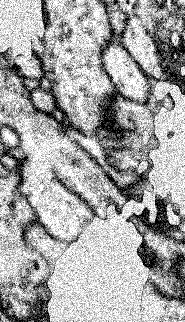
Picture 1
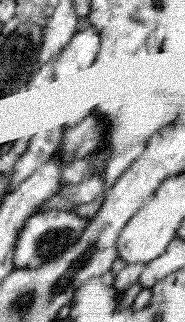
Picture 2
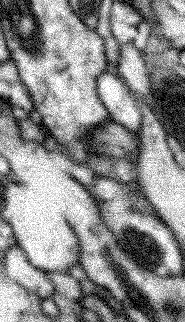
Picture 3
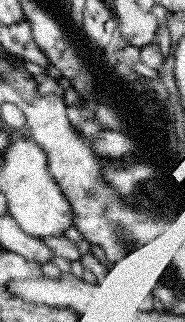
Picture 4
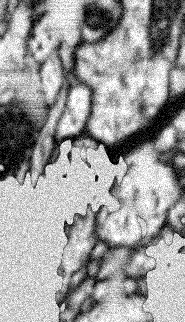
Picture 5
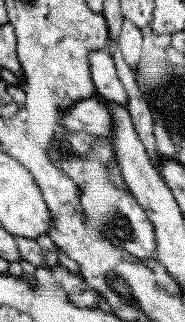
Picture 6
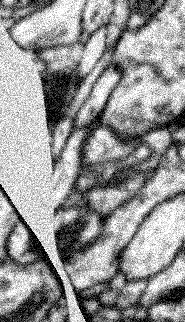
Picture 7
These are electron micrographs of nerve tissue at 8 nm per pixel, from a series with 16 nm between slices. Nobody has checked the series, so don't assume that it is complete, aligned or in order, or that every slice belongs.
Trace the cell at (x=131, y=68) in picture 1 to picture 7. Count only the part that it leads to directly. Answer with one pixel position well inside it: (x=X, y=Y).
(x=89, y=109)

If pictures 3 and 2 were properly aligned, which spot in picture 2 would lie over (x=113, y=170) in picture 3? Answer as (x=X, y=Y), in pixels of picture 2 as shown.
(x=88, y=168)

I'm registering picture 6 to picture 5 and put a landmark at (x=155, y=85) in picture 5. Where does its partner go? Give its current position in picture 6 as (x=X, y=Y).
(x=29, y=41)

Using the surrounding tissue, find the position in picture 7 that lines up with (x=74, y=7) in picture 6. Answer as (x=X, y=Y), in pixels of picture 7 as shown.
(x=155, y=30)

